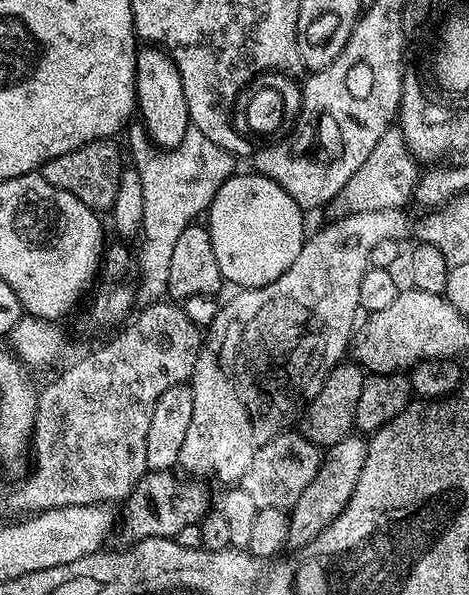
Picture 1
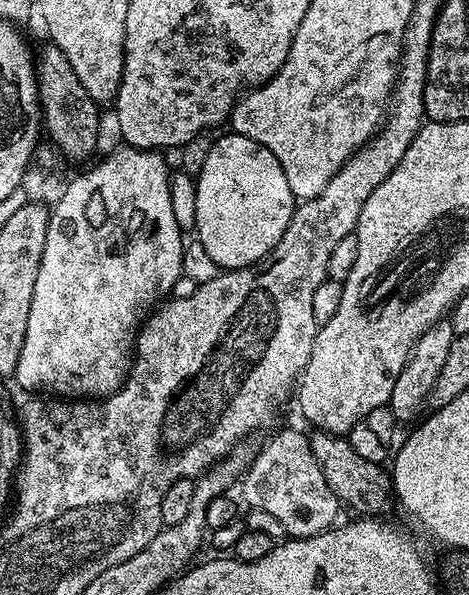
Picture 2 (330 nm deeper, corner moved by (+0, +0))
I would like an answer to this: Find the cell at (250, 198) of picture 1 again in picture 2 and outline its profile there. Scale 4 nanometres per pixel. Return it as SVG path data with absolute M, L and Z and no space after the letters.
M227 135L205 154L204 165L196 176L198 206L194 232L220 270L245 268L270 254L270 250L278 246L282 234L286 234L286 226L290 226L290 218L298 203L296 195L290 190L290 182L286 182L286 173L278 158L274 158L266 146L245 136Z

